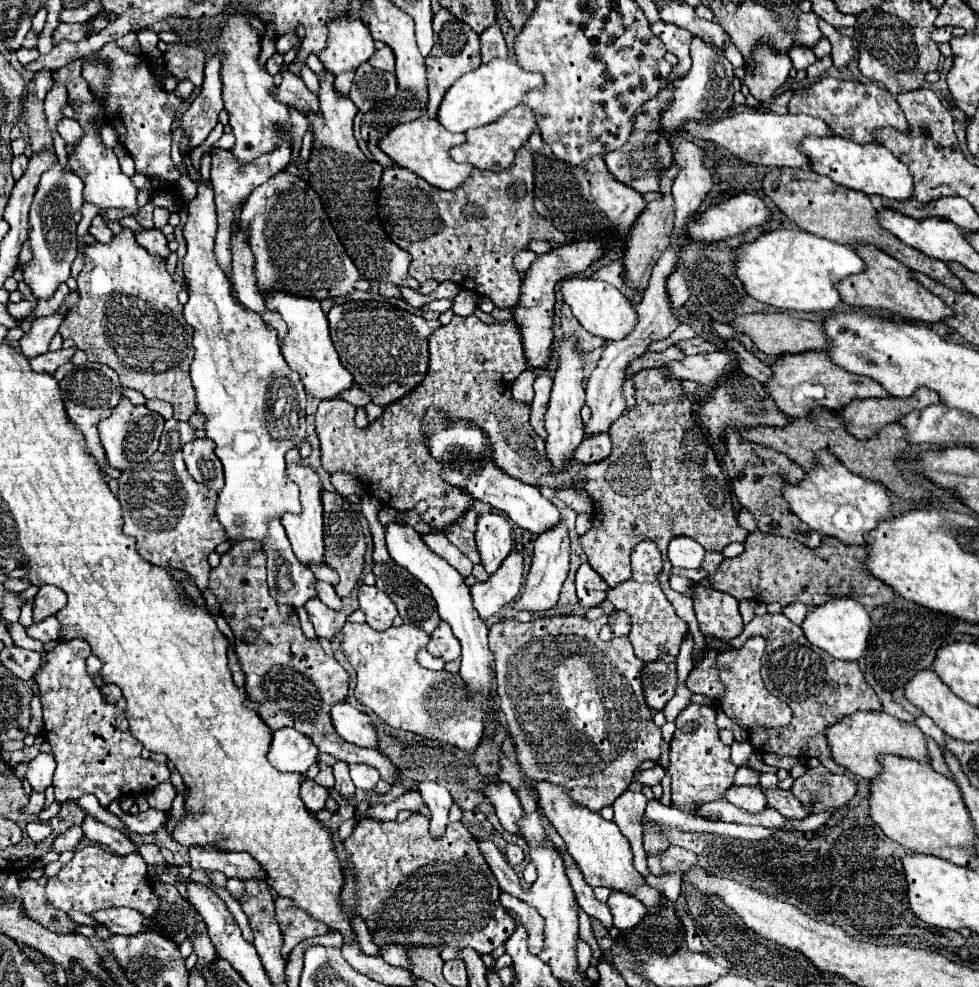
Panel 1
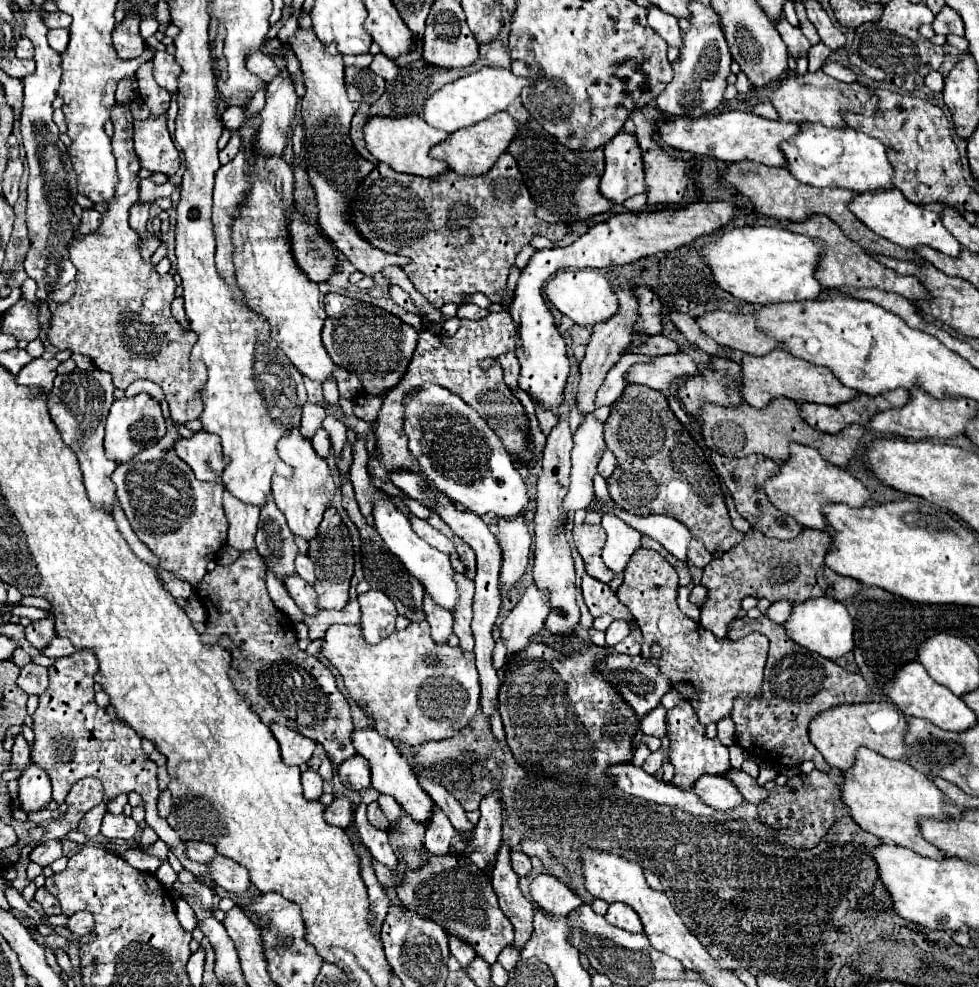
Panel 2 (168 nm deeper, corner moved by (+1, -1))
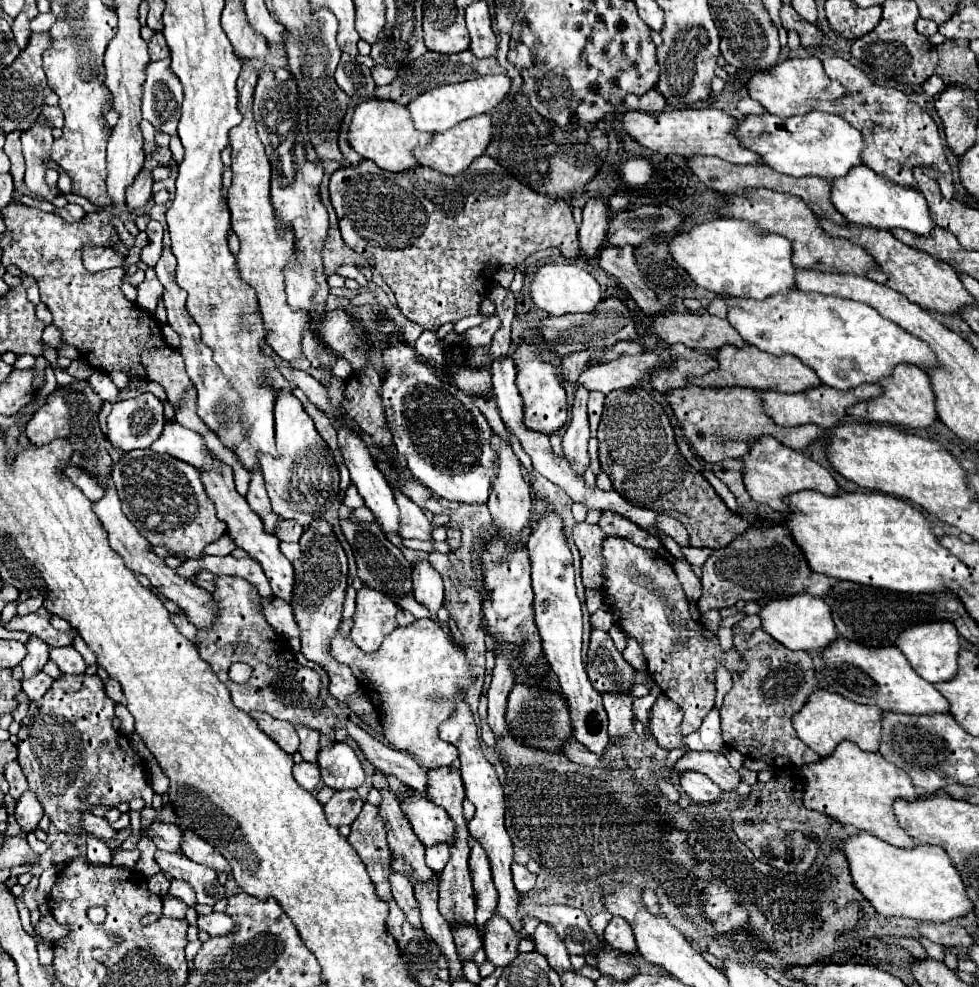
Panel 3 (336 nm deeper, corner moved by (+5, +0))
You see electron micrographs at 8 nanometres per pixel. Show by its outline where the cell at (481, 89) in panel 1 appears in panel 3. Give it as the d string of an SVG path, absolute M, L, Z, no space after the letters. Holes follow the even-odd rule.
M502 73L500 75L486 75L486 77L472 79L472 81L462 81L462 83L430 89L430 91L418 95L414 101L410 101L410 105L406 105L406 107L410 111L414 127L418 131L444 133L464 119L492 111L502 101L502 97L508 93L510 85L512 85L512 79L508 75L502 75Z

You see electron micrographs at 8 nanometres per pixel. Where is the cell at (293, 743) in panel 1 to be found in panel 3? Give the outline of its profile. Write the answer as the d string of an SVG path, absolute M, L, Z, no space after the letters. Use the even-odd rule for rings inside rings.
M254 711L254 713L248 713L248 715L254 719L254 723L258 725L260 731L264 731L276 745L280 745L282 751L286 751L288 755L296 753L300 741L296 737L292 723L274 719L274 717L270 717L268 713L262 713L262 711Z

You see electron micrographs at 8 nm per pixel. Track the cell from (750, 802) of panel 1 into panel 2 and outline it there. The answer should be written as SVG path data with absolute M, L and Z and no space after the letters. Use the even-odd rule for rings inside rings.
M724 776L698 778L694 790L696 794L700 794L700 798L704 798L704 802L708 802L708 806L718 810L738 808L744 802L744 796L740 794L740 790Z

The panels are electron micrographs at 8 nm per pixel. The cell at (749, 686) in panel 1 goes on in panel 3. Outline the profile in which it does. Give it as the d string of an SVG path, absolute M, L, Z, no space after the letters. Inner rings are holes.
M608 535L602 543L602 557L604 569L600 589L612 599L608 611L612 613L614 625L628 637L640 641L646 657L646 671L658 683L662 693L684 711L680 733L694 733L714 707L716 687L706 681L708 675L714 673L716 665L726 665L732 673L740 673L740 669L744 669L744 661L740 661L736 649L722 651L718 637L690 617L688 599L676 571L656 551L642 549L628 539Z

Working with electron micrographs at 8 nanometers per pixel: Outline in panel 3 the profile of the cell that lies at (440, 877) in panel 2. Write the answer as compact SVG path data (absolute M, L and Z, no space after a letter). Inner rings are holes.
M494 915L488 921L484 931L484 951L490 963L496 967L506 967L512 963L520 955L518 943L520 935L512 929L512 925L508 925L508 921L504 921L504 917Z

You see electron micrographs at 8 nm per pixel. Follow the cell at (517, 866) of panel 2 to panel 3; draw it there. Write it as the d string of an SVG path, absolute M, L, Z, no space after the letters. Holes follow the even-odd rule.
M514 863L512 865L512 875L514 875L514 887L516 887L518 893L528 893L534 887L536 877L524 865Z

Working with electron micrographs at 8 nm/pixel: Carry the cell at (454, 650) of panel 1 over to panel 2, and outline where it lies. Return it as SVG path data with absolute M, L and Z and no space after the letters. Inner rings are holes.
M424 596L424 612L426 612L426 620L432 628L432 640L436 644L446 644L452 636L452 624L454 624L452 612L436 606L432 602L432 598L428 598L428 596Z

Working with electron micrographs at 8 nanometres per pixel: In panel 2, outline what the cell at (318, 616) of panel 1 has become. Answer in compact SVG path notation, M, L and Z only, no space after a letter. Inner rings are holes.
M300 576L288 578L288 580L284 582L284 586L286 586L288 594L294 598L296 606L298 606L306 616L314 616L314 614L320 612L320 608L318 608L318 604L316 604L316 602L318 602L316 590L314 590L310 584L306 584Z

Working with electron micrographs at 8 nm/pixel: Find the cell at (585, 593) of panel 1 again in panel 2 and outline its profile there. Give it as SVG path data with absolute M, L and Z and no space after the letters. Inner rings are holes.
M584 574L584 578L582 578L582 594L584 594L584 602L594 618L610 614L614 618L628 616L628 620L632 620L632 614L628 612L628 608L624 604L618 602L614 590L610 590L608 584L604 584L588 574Z

